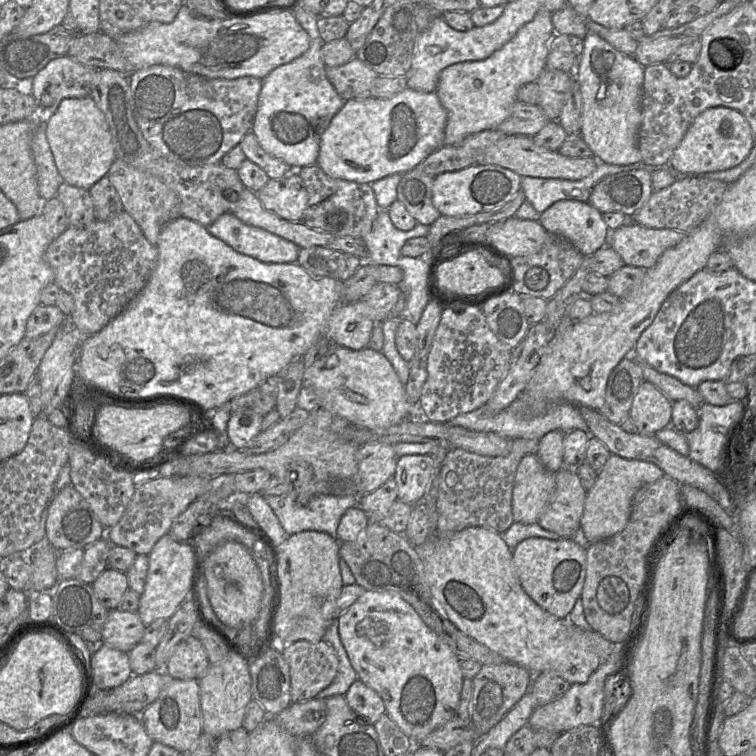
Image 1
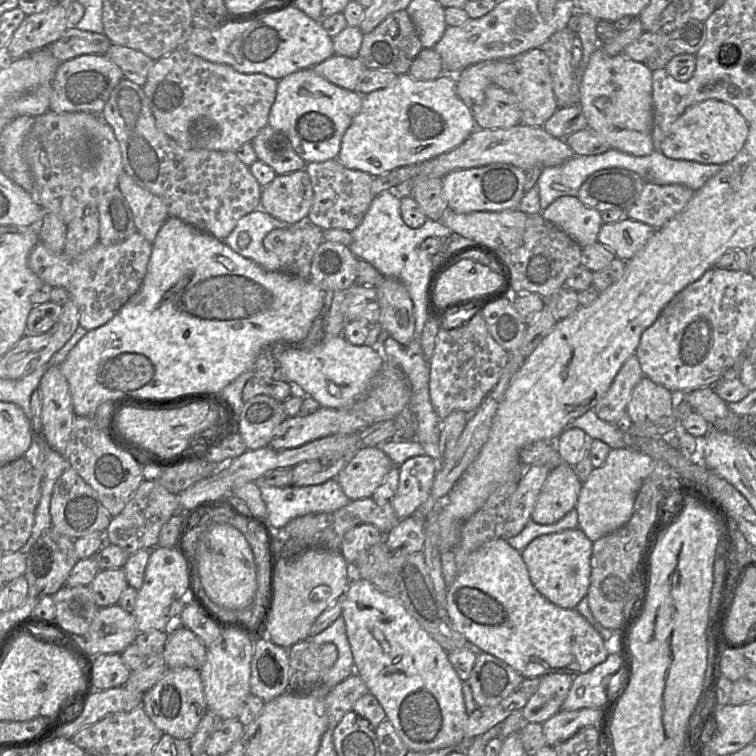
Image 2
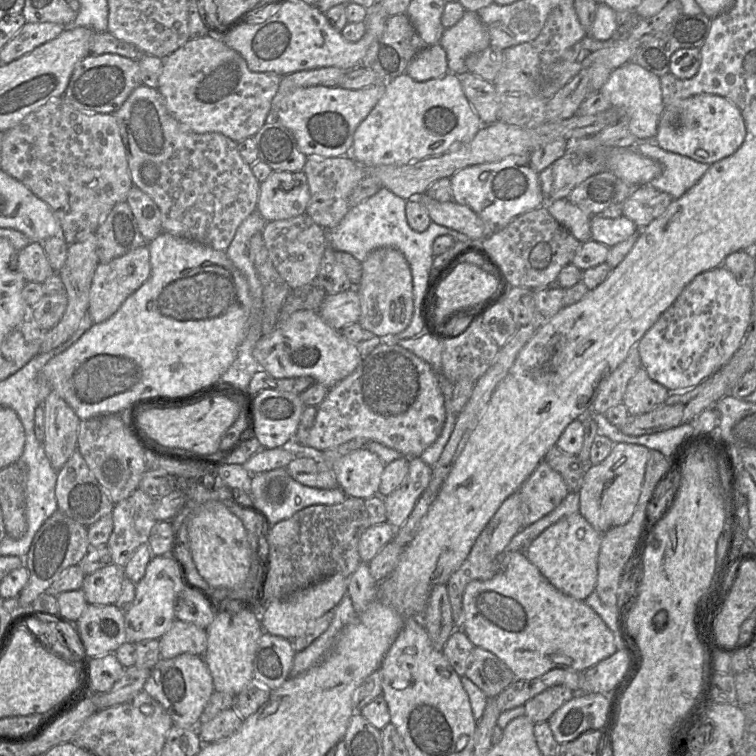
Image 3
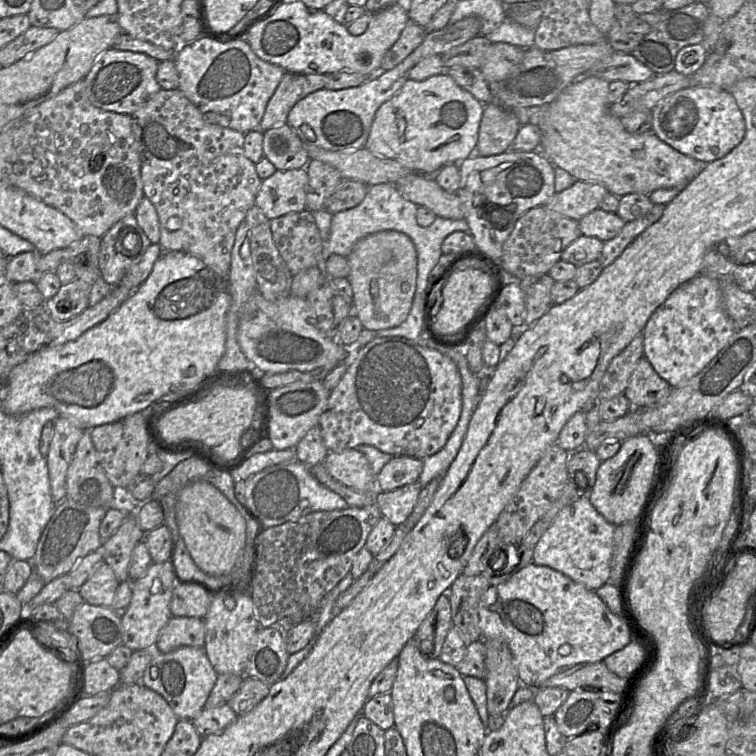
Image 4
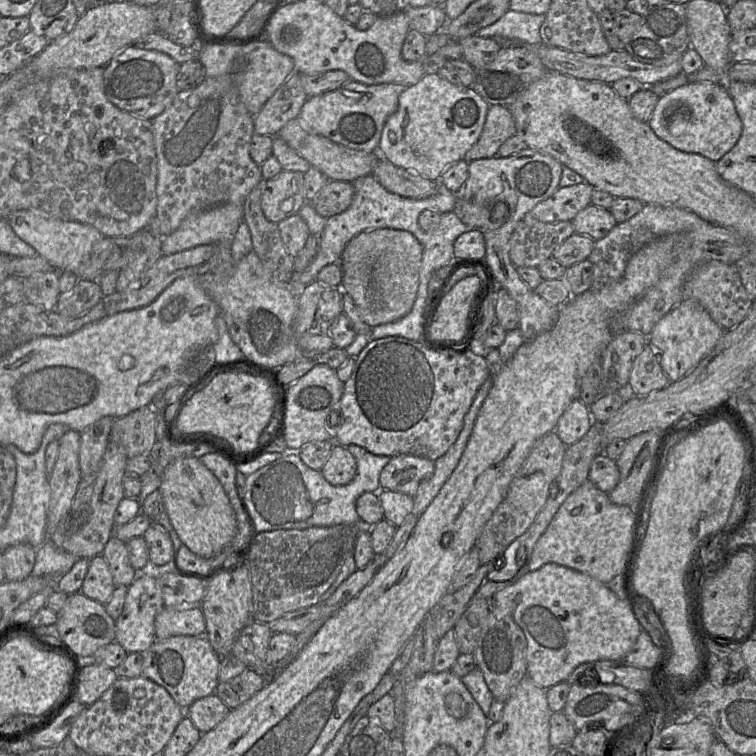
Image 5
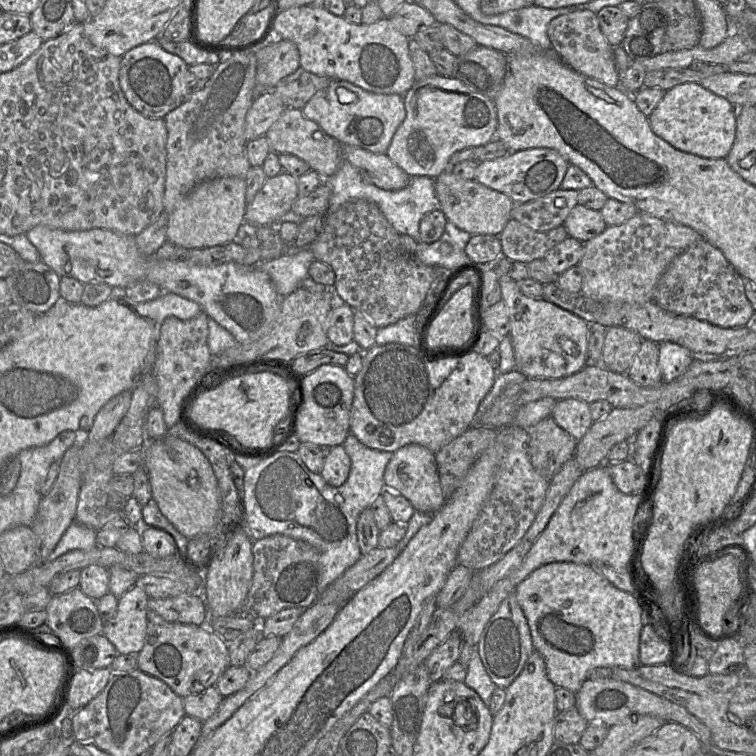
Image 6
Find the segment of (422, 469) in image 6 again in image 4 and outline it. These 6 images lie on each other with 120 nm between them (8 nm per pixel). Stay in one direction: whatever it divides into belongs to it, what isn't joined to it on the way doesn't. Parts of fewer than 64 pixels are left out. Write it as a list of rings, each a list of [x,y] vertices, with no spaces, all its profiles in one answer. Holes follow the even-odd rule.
[[[393,456],[376,476],[376,488],[386,492],[419,480],[423,459],[411,456]]]

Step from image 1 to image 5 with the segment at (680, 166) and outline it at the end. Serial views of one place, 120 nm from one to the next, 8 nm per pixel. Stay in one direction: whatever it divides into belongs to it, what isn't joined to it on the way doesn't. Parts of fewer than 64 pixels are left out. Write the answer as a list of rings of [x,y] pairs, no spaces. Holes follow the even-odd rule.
[[[690,81],[659,96],[648,124],[656,136],[675,149],[700,154],[713,162],[731,150],[742,133],[742,121],[729,93],[722,85],[707,81]]]

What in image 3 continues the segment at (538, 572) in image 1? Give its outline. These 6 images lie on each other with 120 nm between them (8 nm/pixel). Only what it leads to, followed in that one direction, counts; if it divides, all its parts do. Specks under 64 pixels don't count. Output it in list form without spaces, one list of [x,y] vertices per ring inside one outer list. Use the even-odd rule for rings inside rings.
[[[575,512],[545,529],[527,547],[525,555],[558,590],[584,601],[596,587],[602,534],[579,512]]]

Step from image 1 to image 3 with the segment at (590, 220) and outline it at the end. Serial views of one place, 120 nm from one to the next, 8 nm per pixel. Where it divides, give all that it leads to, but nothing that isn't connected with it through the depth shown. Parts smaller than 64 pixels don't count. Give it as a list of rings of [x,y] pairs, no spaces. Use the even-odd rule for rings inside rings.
[[[566,198],[552,202],[547,210],[559,224],[566,228],[581,243],[591,239],[591,216]]]

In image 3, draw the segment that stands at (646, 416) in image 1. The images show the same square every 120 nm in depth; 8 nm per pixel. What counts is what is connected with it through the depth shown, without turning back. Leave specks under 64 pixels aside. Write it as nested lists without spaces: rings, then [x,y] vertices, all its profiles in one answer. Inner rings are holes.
[[[643,367],[629,380],[622,403],[629,415],[636,416],[651,411],[668,398],[668,390],[652,380]]]

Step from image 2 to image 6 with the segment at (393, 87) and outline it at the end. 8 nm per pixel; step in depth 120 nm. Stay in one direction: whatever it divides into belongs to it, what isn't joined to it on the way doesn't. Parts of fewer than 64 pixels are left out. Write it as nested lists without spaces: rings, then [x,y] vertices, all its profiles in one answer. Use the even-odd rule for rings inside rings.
[[[437,74],[417,80],[403,95],[403,101],[405,119],[385,153],[410,177],[435,179],[449,170],[453,153],[485,145],[496,136],[498,119],[494,100],[471,90],[454,77]]]

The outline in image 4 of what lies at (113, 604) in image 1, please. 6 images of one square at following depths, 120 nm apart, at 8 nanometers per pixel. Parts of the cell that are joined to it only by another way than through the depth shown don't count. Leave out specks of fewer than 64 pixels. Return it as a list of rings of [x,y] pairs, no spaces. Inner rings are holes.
[[[103,561],[78,591],[88,604],[111,608],[119,584],[112,568]]]

